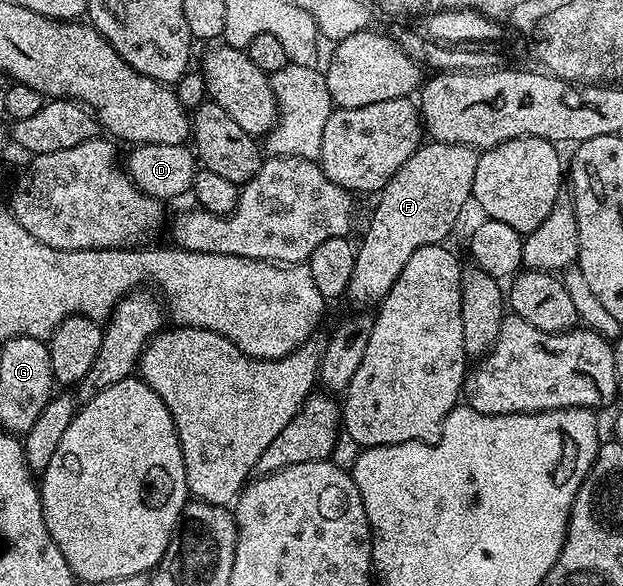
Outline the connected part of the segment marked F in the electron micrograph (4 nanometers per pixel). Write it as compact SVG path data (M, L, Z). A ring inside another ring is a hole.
M441 141L421 144L406 163L386 183L386 187L380 190L376 210L368 221L368 230L364 238L358 241L356 258L354 259L354 275L350 275L348 284L347 300L352 300L356 307L375 306L383 301L384 296L394 287L398 275L402 275L402 267L410 260L410 255L418 251L423 245L438 245L447 242L464 204L469 204L474 183L474 167L478 167L480 153L471 149L468 145L447 145Z

